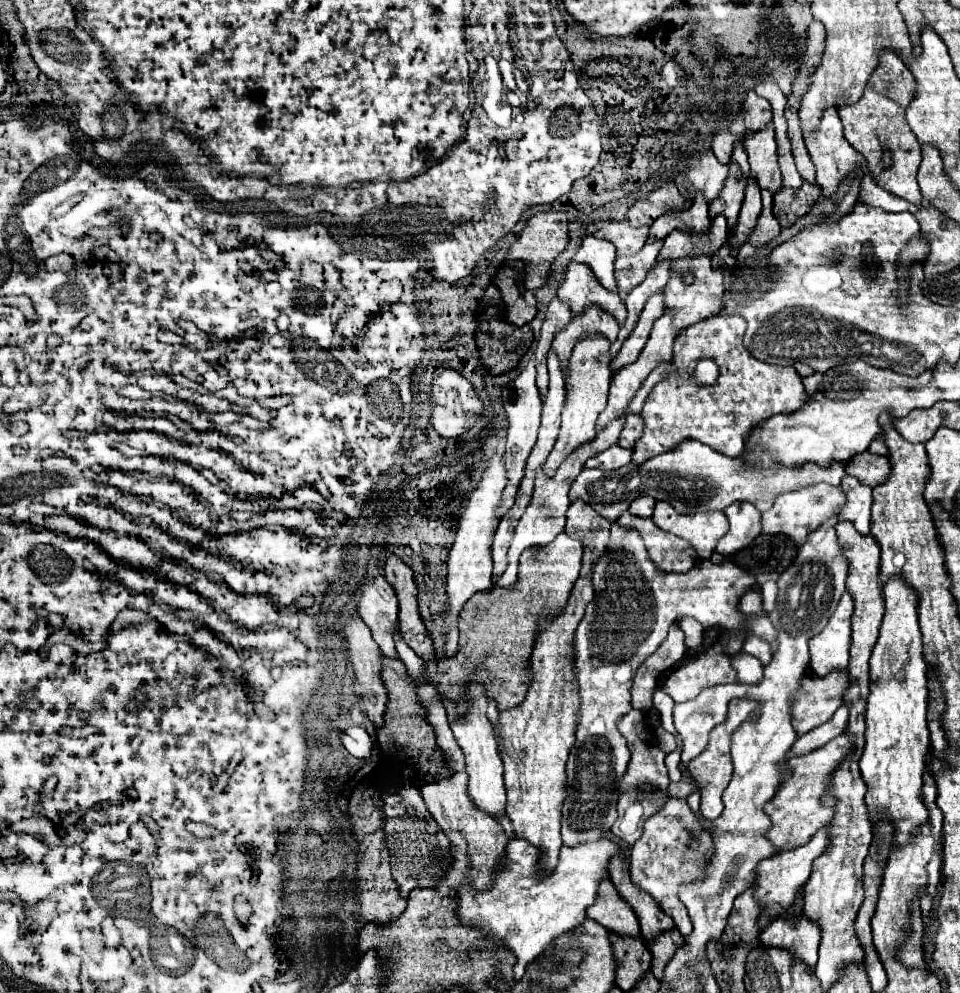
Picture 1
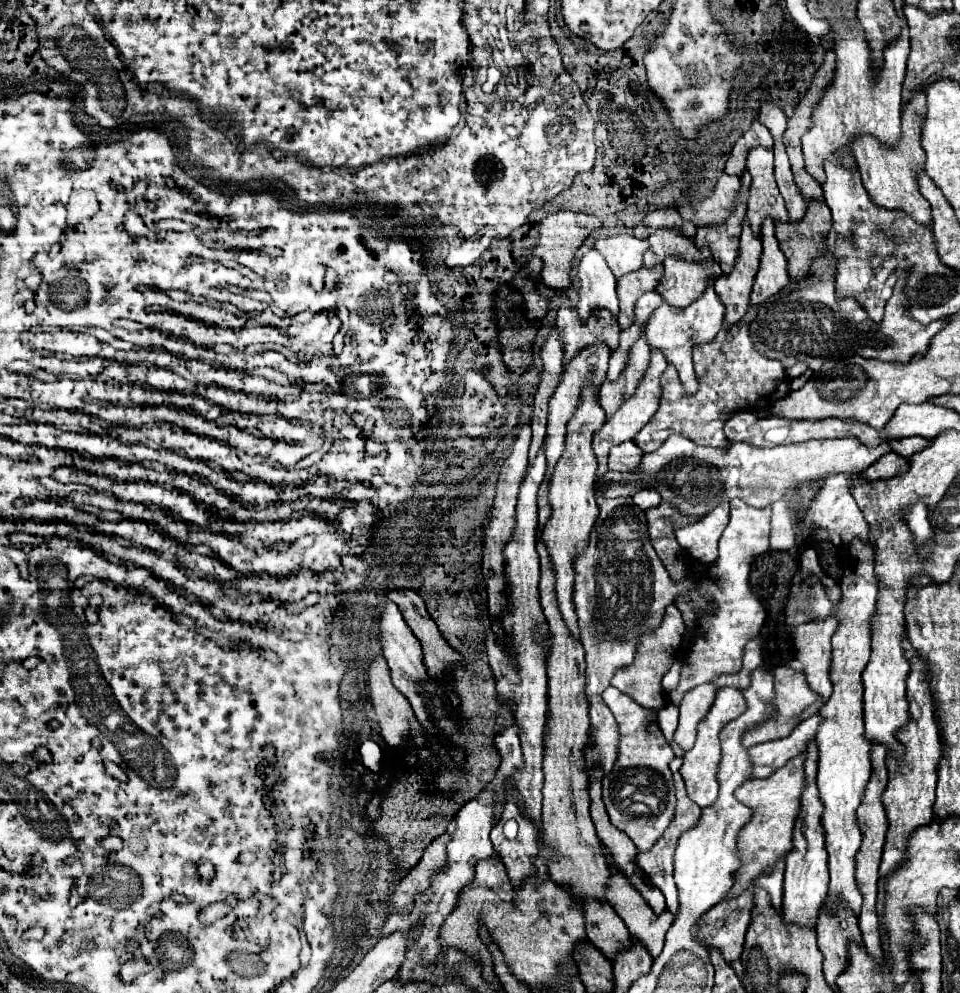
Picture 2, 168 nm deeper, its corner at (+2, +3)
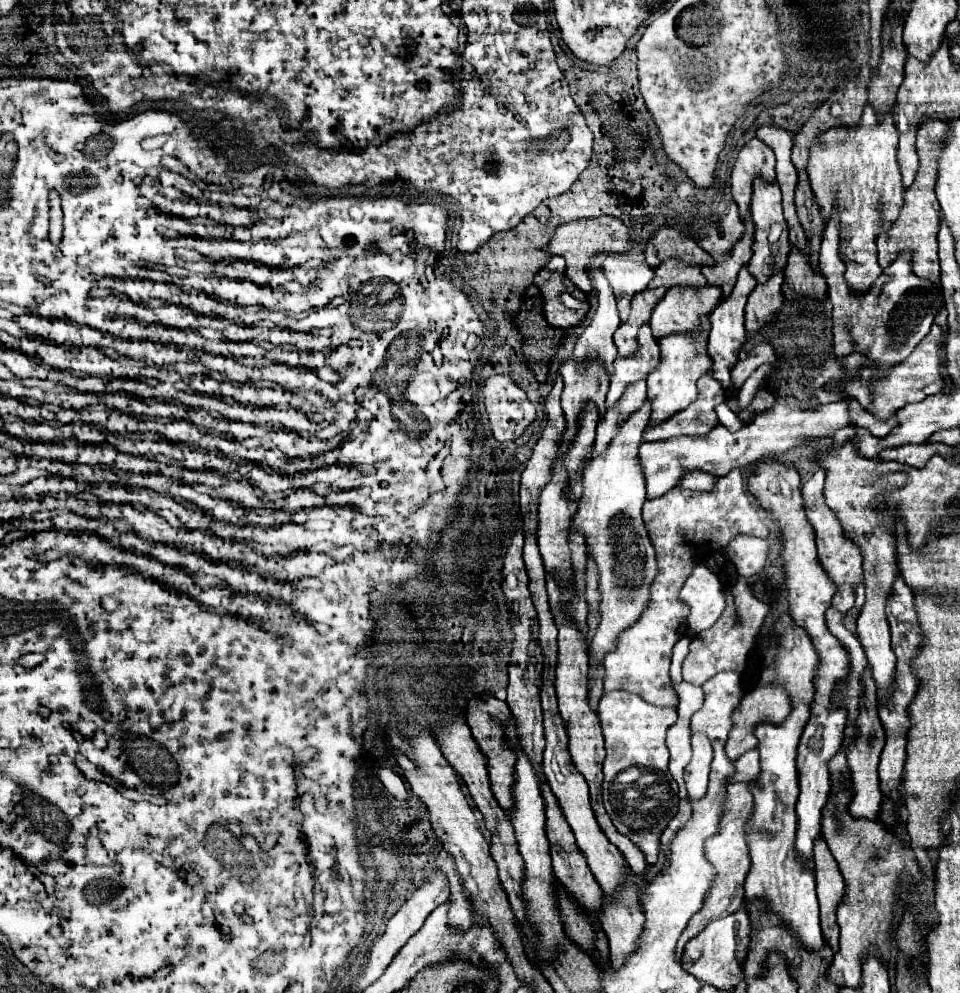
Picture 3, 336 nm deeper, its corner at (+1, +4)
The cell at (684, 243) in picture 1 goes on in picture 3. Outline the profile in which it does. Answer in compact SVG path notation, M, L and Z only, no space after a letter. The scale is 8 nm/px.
M714 285L670 287L670 291L656 303L650 319L654 337L658 339L660 335L670 335L672 331L688 331L688 327L696 327L698 315L704 311L710 313L720 299L722 289Z

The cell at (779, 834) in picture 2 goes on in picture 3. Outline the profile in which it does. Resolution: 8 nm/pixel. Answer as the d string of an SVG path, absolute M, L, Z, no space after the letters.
M732 783L728 785L728 811L724 811L724 819L720 823L720 831L716 837L708 839L706 843L706 855L708 861L716 867L718 877L716 883L712 883L712 891L708 893L708 903L704 903L704 911L698 911L692 917L692 923L684 929L684 935L680 935L678 943L678 955L682 955L684 945L692 935L698 935L710 921L716 921L724 915L730 915L732 911L738 911L744 903L744 877L750 871L750 857L748 857L748 845L746 845L746 827L754 811L754 797L752 797L752 785L754 783Z

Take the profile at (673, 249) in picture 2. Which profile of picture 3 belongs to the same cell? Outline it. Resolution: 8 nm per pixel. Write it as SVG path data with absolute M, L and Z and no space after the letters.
M668 257L654 269L654 279L648 287L674 287L676 283L702 287L706 283L706 277L702 275L698 265L690 265L680 257Z

